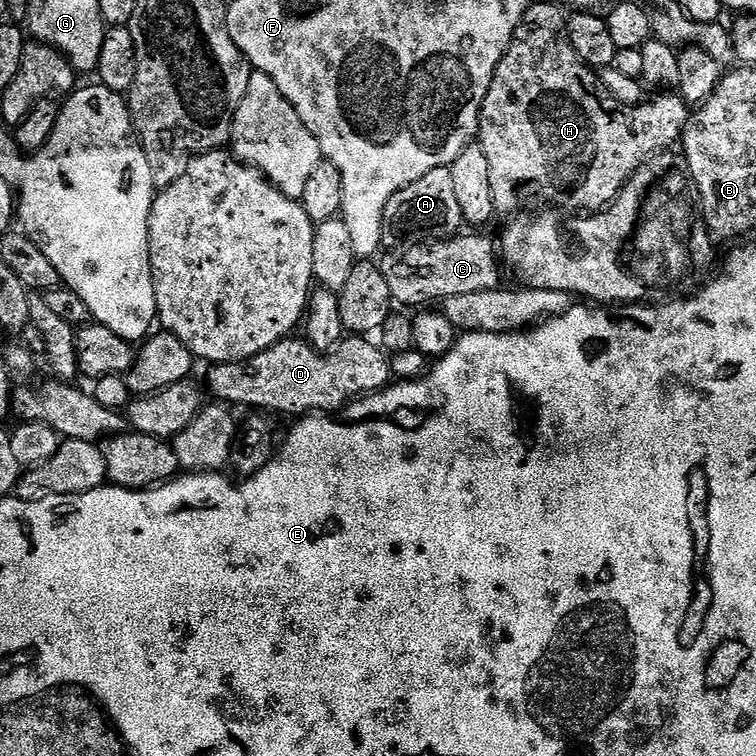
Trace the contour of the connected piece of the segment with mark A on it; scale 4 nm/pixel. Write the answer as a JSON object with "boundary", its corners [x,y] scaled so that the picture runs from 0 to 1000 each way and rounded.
{"boundary":[[[597,221],[569,225],[569,230],[558,230],[553,241],[542,241],[542,246],[526,251],[526,257],[511,267],[508,299],[515,308],[530,312],[534,320],[575,320],[610,311],[615,294],[601,253]]]}

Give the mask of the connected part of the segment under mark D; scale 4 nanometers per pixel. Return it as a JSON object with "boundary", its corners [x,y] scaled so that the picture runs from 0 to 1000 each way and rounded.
{"boundary":[[[466,442],[451,450],[443,468],[426,468],[406,448],[392,448],[369,450],[329,476],[279,483],[274,488],[274,517],[280,517],[286,522],[282,525],[298,537],[319,534],[349,548],[372,545],[385,553],[401,553],[409,548],[448,546],[467,529],[504,519],[520,501],[519,484],[508,462],[501,454],[492,451],[491,455],[487,451],[491,448],[480,443]]]}

